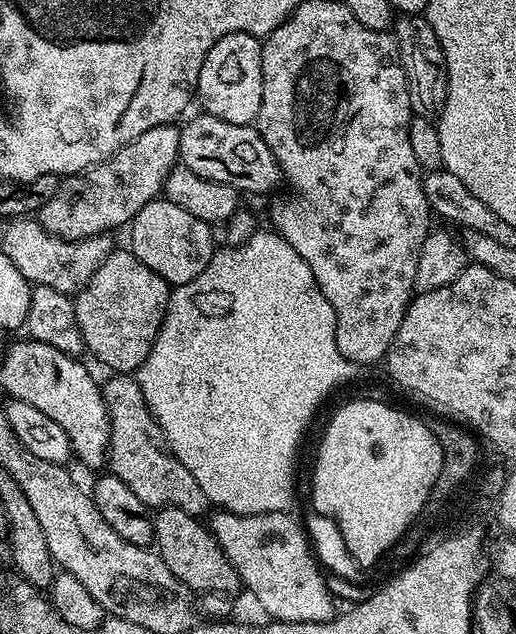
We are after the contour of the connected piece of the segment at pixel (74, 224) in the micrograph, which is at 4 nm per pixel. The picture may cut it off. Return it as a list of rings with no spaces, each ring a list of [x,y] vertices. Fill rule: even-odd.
[[[171,123],[168,125],[161,125],[160,127],[152,127],[152,131],[144,131],[144,135],[140,135],[136,139],[132,139],[132,143],[128,143],[120,151],[116,151],[110,156],[107,161],[100,161],[97,165],[86,170],[81,175],[66,175],[61,178],[58,182],[58,190],[56,195],[52,195],[52,199],[48,199],[48,203],[44,203],[44,207],[38,210],[36,219],[41,225],[47,229],[52,235],[56,235],[60,239],[68,239],[69,241],[79,241],[85,237],[95,237],[97,233],[109,234],[110,229],[118,229],[121,227],[129,226],[130,222],[133,221],[134,216],[137,215],[146,204],[150,201],[155,200],[165,190],[166,180],[171,171],[176,168],[179,164],[180,158],[178,156],[178,148],[180,147],[180,135],[178,134],[179,126]]]

